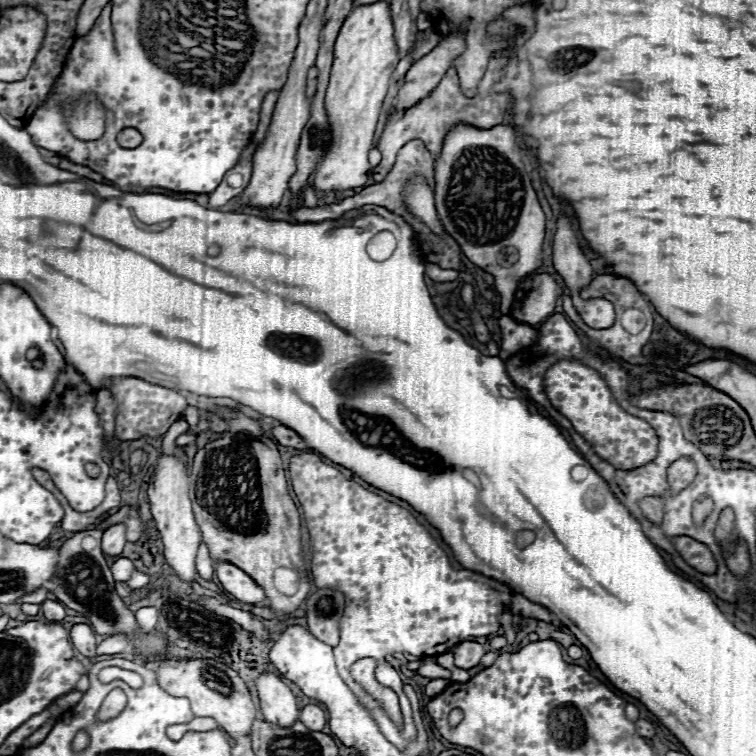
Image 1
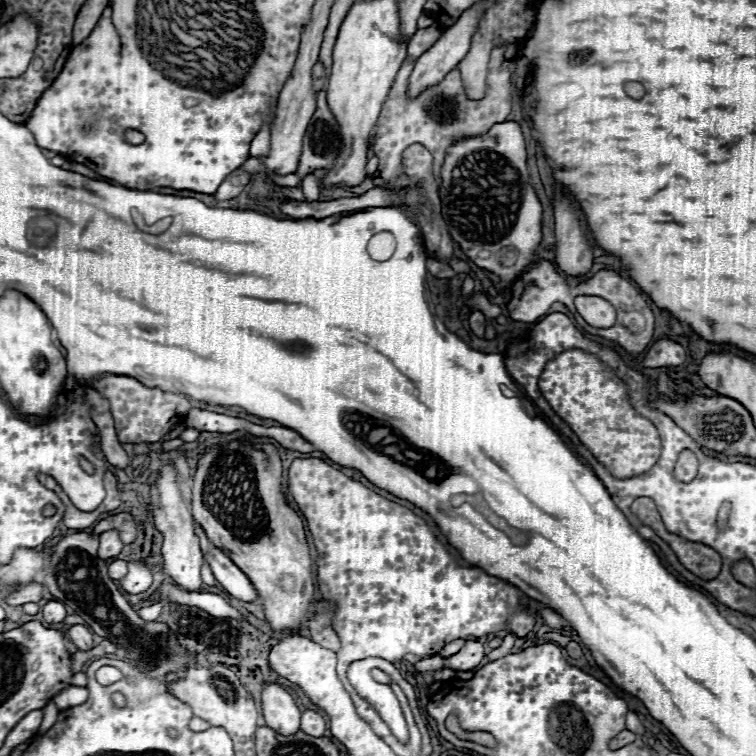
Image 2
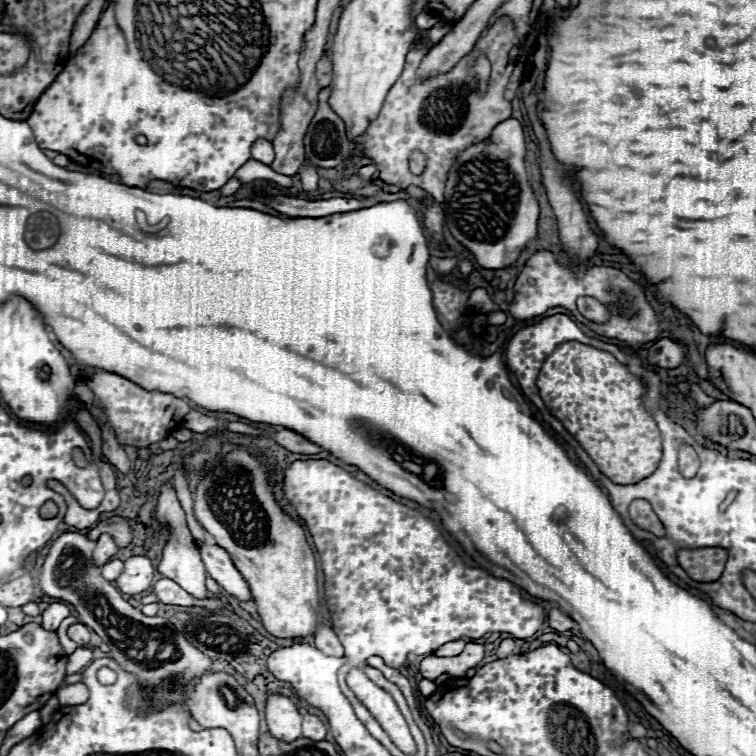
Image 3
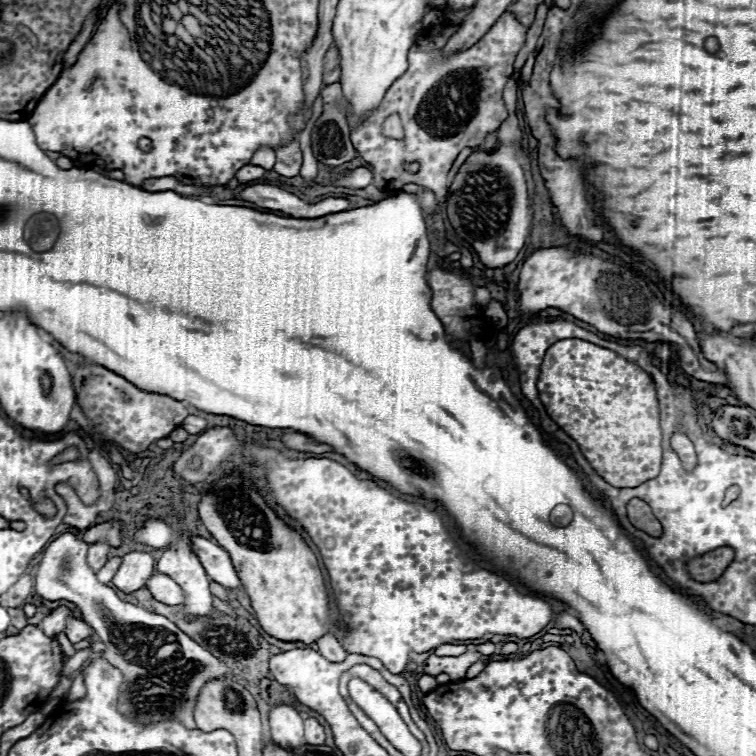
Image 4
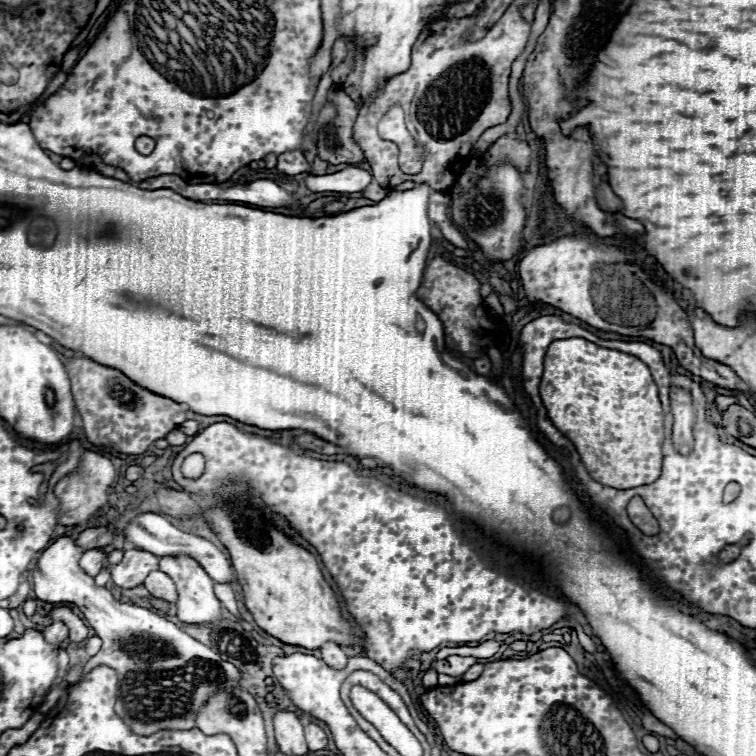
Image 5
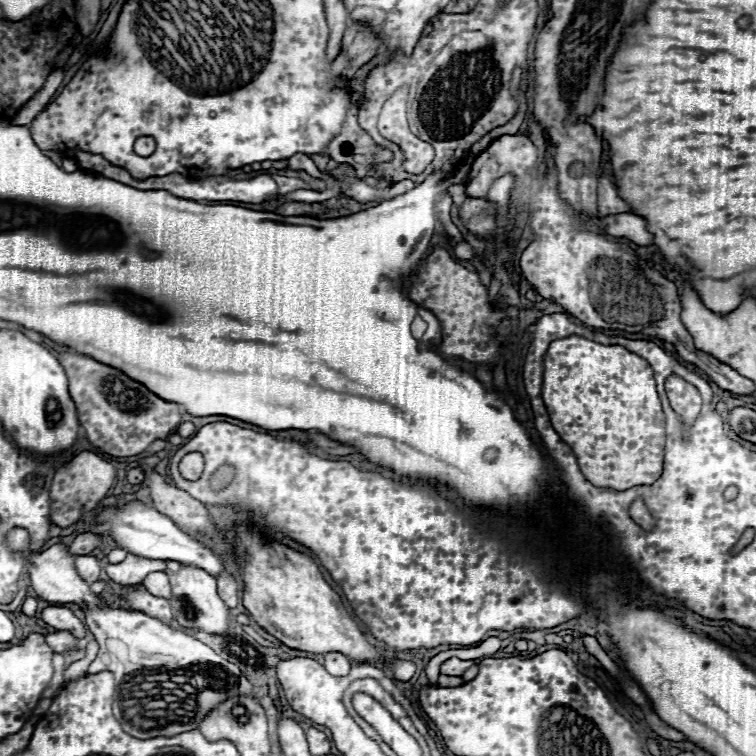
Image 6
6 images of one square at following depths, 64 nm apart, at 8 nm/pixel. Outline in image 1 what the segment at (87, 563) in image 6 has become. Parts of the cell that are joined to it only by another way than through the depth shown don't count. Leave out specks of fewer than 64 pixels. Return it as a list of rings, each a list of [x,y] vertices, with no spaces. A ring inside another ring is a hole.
[[[114,524],[104,530],[104,536],[102,536],[102,552],[104,554],[116,556],[122,552],[124,544],[126,544],[126,524]]]

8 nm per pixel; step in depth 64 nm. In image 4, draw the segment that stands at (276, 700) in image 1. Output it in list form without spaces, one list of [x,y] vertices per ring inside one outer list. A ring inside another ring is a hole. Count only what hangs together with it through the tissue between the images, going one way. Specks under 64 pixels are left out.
[[[274,704],[268,714],[272,740],[284,748],[302,746],[304,744],[304,730],[302,718],[298,710],[290,704]]]

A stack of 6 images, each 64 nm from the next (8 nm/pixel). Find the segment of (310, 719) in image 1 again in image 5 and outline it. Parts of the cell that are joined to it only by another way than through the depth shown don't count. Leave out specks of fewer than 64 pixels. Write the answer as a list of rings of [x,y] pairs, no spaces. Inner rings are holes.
[[[310,722],[310,724],[306,726],[306,742],[308,742],[308,748],[310,748],[310,750],[322,750],[322,748],[326,748],[326,744],[328,744],[324,730],[322,730],[320,726],[316,726],[314,722]]]

